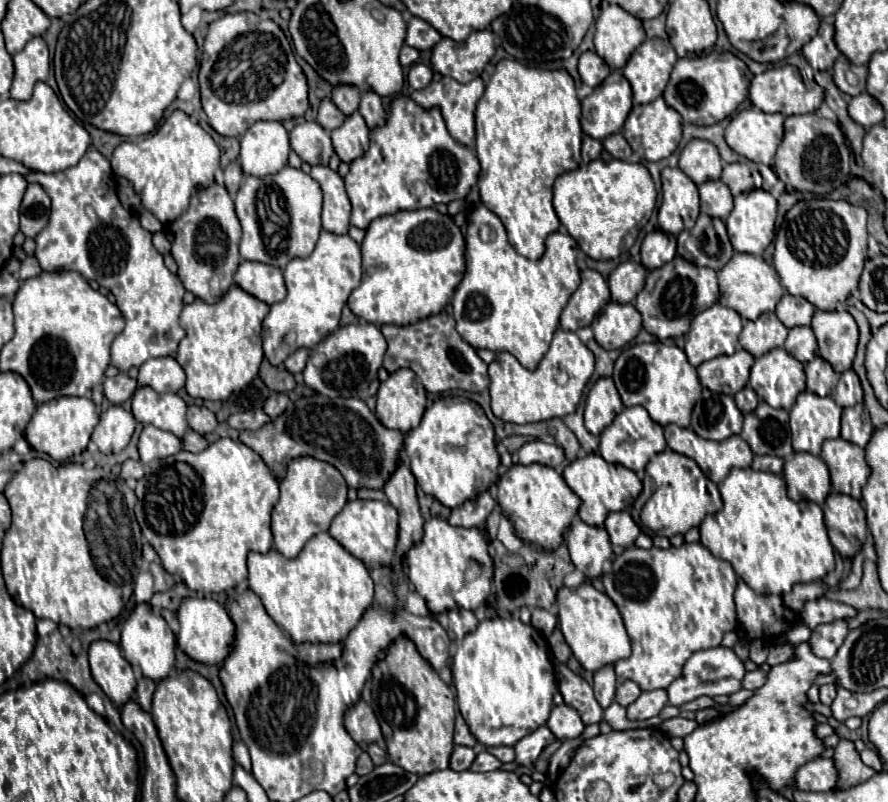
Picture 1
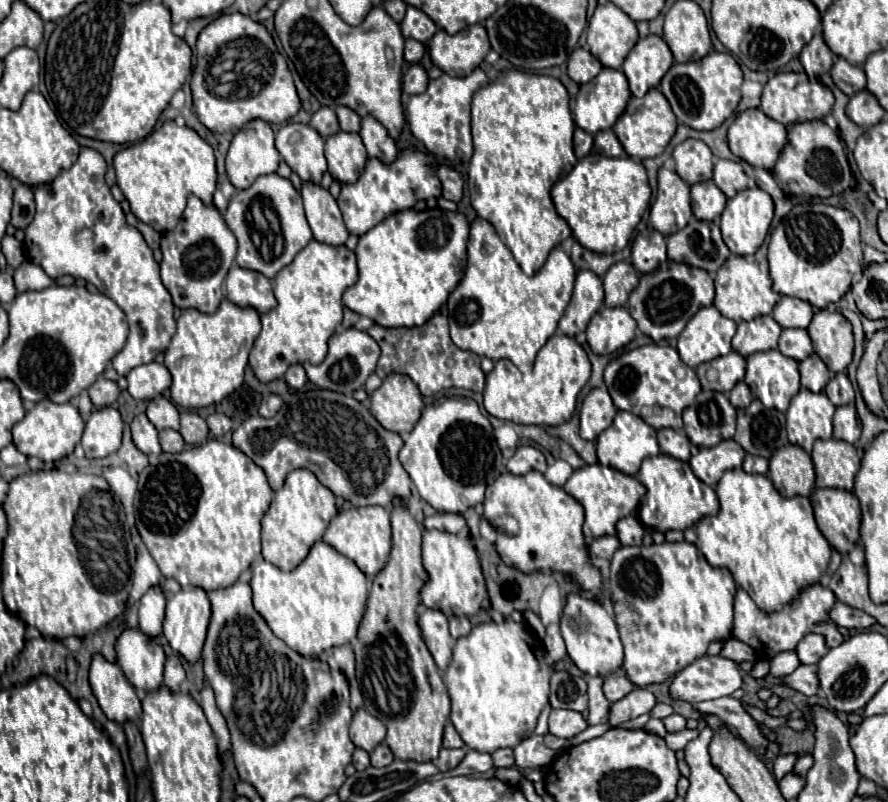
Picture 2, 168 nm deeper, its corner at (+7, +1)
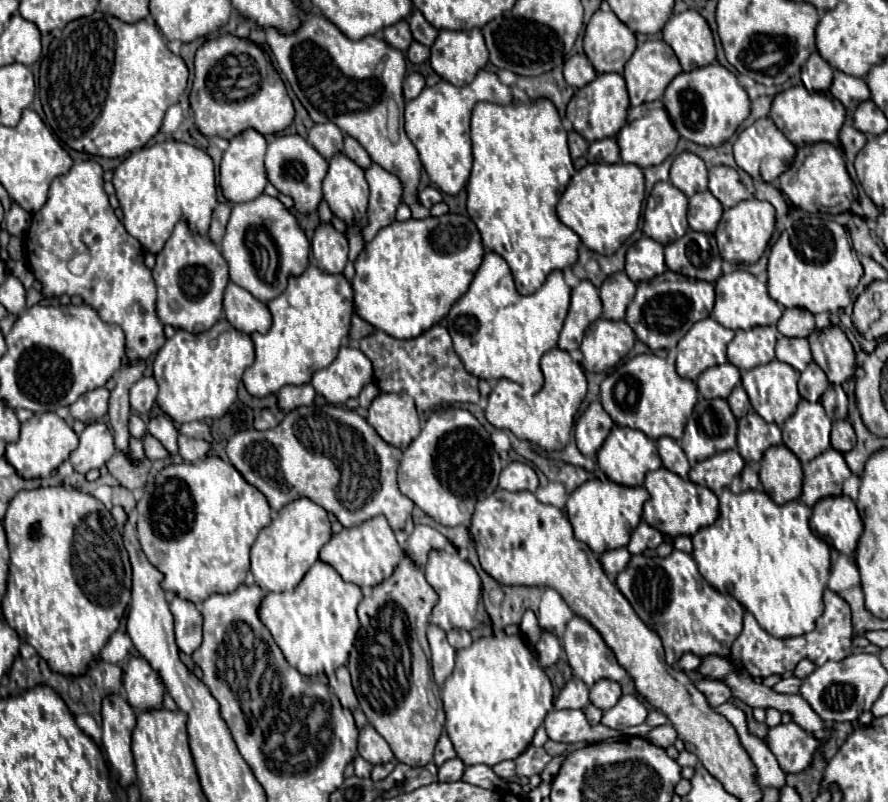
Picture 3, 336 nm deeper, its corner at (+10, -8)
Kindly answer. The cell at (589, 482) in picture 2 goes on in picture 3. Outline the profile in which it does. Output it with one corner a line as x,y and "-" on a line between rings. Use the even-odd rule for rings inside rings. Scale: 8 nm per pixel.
585,481
579,485
567,499
567,517
573,525
575,537
589,545
589,549
597,555
605,551
613,551
619,547
627,547
629,533
639,525
643,515
643,503
649,499
649,491
645,487
625,487
613,481

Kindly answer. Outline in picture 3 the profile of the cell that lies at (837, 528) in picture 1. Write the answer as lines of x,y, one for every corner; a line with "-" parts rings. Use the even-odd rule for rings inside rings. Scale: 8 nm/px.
837,495
815,503
811,529
833,549
851,555
863,533
863,521
855,501
847,495

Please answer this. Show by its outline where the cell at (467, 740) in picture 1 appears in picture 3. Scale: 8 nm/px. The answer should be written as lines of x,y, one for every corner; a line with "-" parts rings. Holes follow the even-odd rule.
443,733
443,735
439,737
437,747
435,747
433,763
435,763
435,765
443,765
447,759
453,759
453,757
457,757
457,755
455,755
455,749
453,749
453,745
451,745
447,733

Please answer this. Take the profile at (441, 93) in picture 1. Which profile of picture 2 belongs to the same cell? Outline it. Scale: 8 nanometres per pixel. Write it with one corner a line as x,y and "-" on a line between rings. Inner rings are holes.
476,68
470,76
454,78
448,74
442,74
436,80
430,80
426,92
410,96
406,104
406,118
410,124
412,134
424,142
426,150
432,154
438,154
452,164
458,164
462,160
472,158
472,134
470,134
470,100
472,94
488,84
488,76

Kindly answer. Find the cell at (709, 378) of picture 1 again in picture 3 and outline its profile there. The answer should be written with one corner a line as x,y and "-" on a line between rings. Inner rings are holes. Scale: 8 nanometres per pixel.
725,363
703,371
697,379
697,389
705,399
727,399
735,385
741,383
741,373
735,365

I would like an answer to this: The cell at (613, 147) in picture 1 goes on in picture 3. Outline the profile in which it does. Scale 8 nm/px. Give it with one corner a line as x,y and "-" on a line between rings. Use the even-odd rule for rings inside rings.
615,137
593,141
589,145
587,159
591,163
619,163
619,145
617,145

